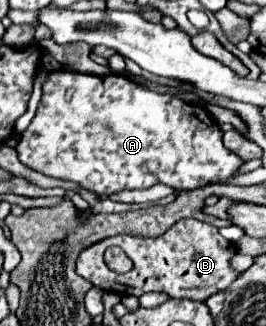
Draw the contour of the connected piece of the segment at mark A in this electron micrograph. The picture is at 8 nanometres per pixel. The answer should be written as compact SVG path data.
M53 71L47 81L43 83L43 97L39 101L39 109L33 117L33 121L29 123L29 127L21 133L21 141L17 143L17 153L19 153L19 161L43 175L49 175L49 177L57 177L57 179L65 179L65 181L73 181L77 183L79 187L87 189L87 191L93 191L97 195L113 195L113 193L119 193L119 191L125 191L125 189L147 189L151 185L157 185L157 183L165 183L177 191L183 191L183 189L197 189L197 187L203 187L203 185L209 185L209 183L223 183L223 181L229 181L231 177L239 175L239 167L243 165L243 159L239 159L235 153L231 153L229 149L225 149L223 145L223 131L219 129L217 121L205 111L203 105L197 105L197 103L185 103L177 97L171 97L171 95L159 95L159 93L153 93L145 87L141 87L139 83L127 79L125 75L103 75L103 77L97 77L97 75L83 75L83 73L65 73L65 71Z

